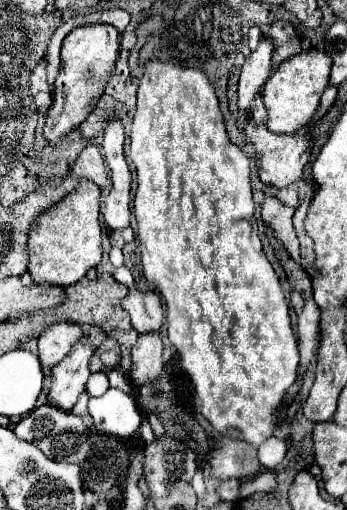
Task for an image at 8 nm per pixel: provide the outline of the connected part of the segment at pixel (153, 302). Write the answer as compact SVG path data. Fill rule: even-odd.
M134 284L128 290L128 296L122 300L122 308L130 314L132 326L140 332L158 332L164 320L164 310L160 302L160 294L154 290L142 290Z

